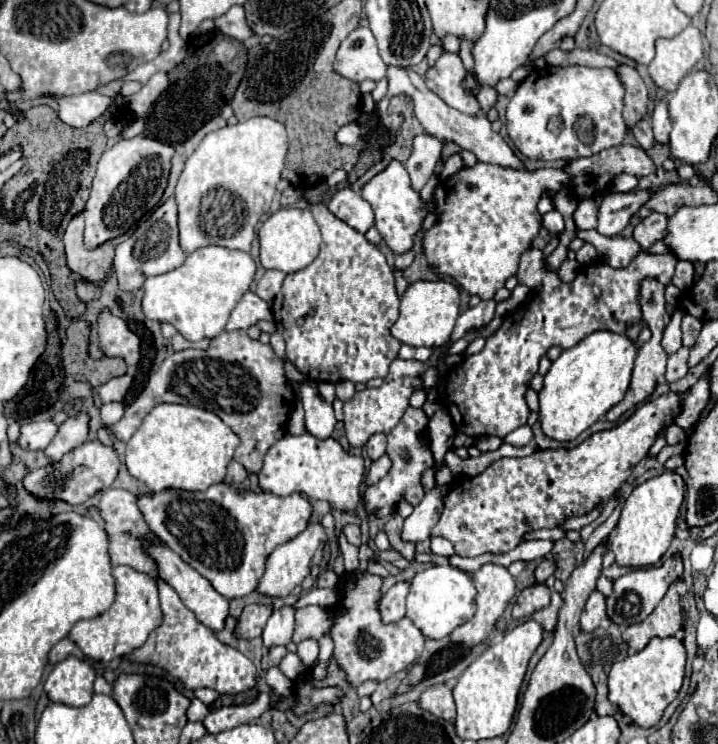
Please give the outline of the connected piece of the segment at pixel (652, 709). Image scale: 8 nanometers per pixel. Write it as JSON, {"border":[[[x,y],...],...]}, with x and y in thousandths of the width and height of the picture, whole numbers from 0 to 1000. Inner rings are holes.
{"border":[[[912,858],[904,866],[865,890],[857,890],[848,901],[848,941],[887,976],[907,978],[921,968],[923,954],[940,941],[954,909],[954,871],[943,858]]]}

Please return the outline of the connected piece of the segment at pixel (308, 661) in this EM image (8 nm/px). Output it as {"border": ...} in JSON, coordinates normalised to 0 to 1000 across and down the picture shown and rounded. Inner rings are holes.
{"border":[[[439,858],[422,860],[422,863],[416,866],[414,879],[416,879],[416,884],[422,887],[425,895],[433,895],[433,892],[442,887],[442,882],[444,882],[444,866],[442,866],[442,860],[439,860]]]}

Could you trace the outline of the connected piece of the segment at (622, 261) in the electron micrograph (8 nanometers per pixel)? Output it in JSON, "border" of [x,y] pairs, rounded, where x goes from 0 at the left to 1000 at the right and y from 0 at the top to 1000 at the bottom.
{"border":[[[806,306],[801,309],[801,317],[804,317],[804,312],[809,312],[809,320],[812,320],[815,325],[826,328],[826,331],[831,333],[831,339],[837,341],[837,347],[840,347],[845,355],[851,355],[854,360],[868,360],[868,358],[873,358],[873,355],[879,352],[879,344],[884,344],[884,339],[893,336],[890,328],[887,328],[882,320],[859,320],[859,317],[848,320],[848,317],[837,317],[831,309],[806,309]]]}

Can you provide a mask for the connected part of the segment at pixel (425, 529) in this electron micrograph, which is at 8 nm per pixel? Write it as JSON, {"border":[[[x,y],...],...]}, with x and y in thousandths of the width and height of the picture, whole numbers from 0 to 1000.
{"border":[[[606,653],[600,661],[592,664],[592,669],[578,680],[572,694],[564,696],[561,702],[561,715],[558,723],[564,728],[584,731],[589,726],[597,726],[600,710],[611,699],[611,688],[617,685],[617,661],[623,661],[623,653]]]}

